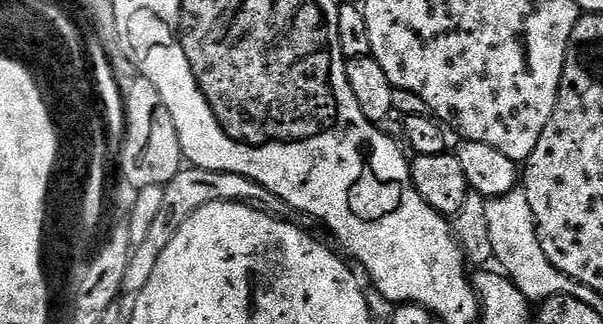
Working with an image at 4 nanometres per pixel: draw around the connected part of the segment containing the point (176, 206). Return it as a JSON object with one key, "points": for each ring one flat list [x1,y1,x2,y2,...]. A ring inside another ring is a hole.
{"points":[[184,166,178,171,176,178,172,178,172,182,168,182,162,188,160,211,156,214,152,226,148,226,148,234,144,234,144,242,137,244,131,251,124,285,127,293,141,292,142,287,146,284,146,277,152,274,152,270,156,270,156,262,160,258,164,246,168,246,168,242,172,242,172,238,176,238,176,230,180,230,180,226,184,226,184,222,188,222,188,218,192,214,196,214,196,210,200,210,200,206,208,206,212,202,251,204,256,210,267,212,269,216,276,216,279,220,290,220,292,216,291,208,283,200,276,198,276,194,272,194,267,188,260,186,247,176]]}

